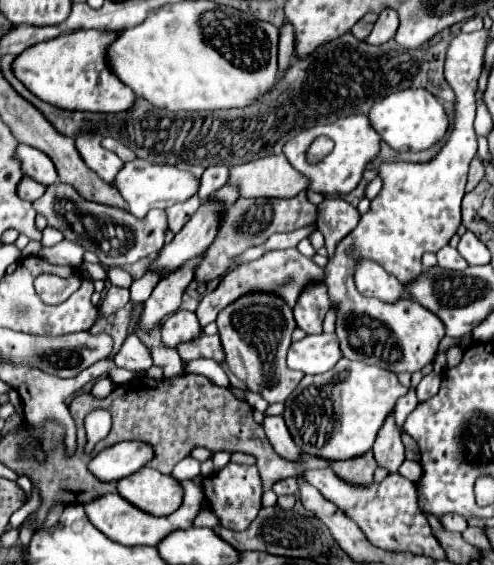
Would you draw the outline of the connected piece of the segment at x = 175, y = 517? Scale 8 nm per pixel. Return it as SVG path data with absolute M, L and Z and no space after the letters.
M185 480L183 482L183 492L185 492L185 496L183 496L181 508L177 508L177 512L173 512L169 516L163 516L163 518L149 516L143 510L135 510L119 494L103 494L97 500L87 502L83 508L85 508L85 514L87 514L89 522L95 528L99 528L107 538L111 538L111 540L115 540L119 544L125 544L125 546L141 546L141 544L143 546L157 546L169 532L173 532L177 528L189 528L189 526L193 526L193 518L201 510L201 502L203 502L201 486L197 486L191 480Z

